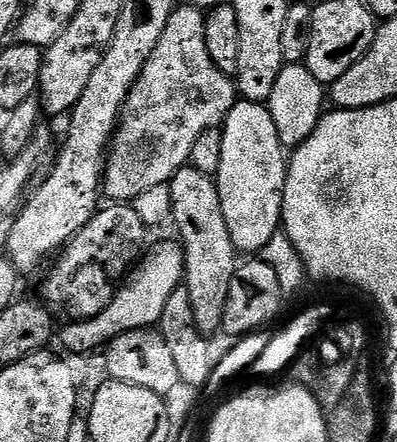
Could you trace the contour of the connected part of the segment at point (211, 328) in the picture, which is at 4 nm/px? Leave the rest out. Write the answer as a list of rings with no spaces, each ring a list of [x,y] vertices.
[[[187,167],[170,180],[169,189],[173,205],[172,221],[178,224],[177,236],[186,264],[184,287],[188,291],[188,299],[192,299],[192,319],[196,319],[196,327],[202,334],[217,334],[224,319],[228,287],[232,287],[234,270],[240,264],[232,235],[228,235],[228,223],[224,223],[224,211],[220,211],[218,187],[211,174]]]

